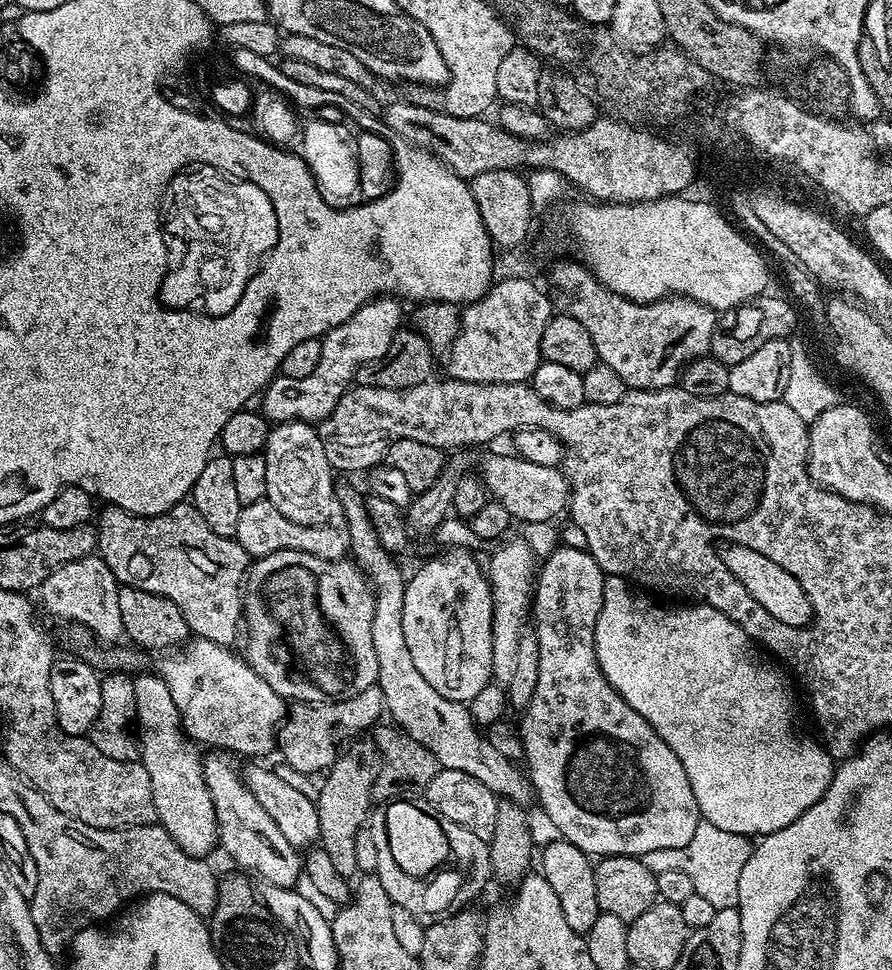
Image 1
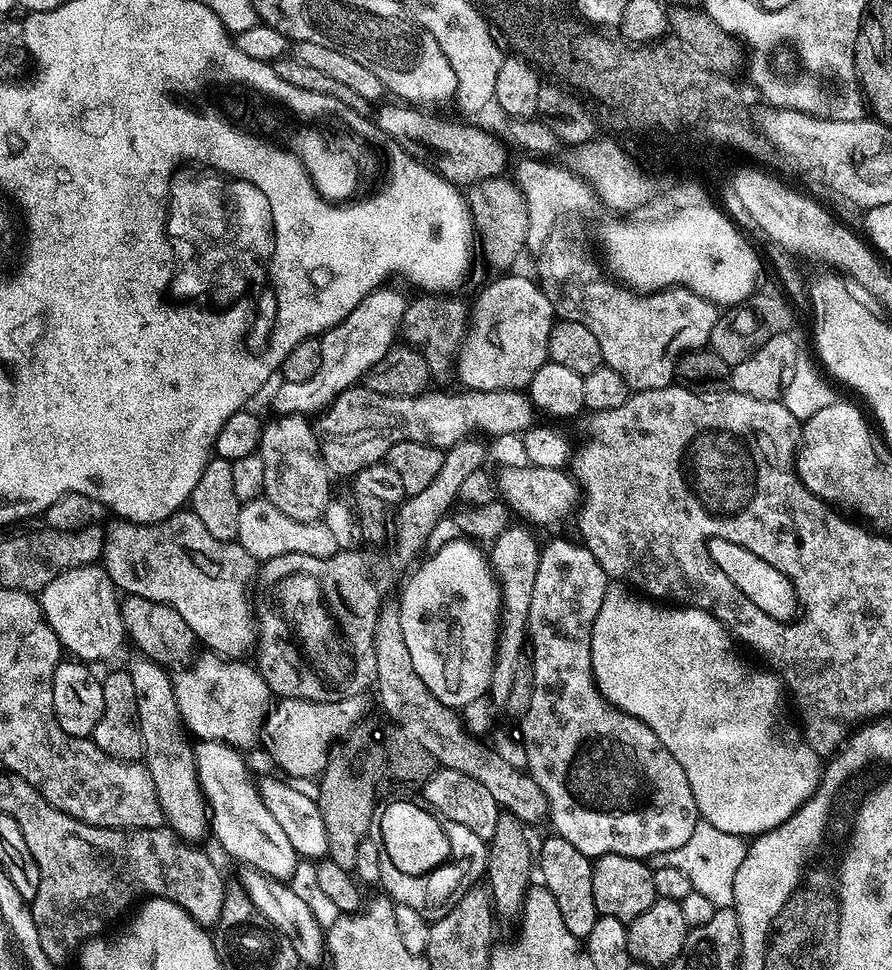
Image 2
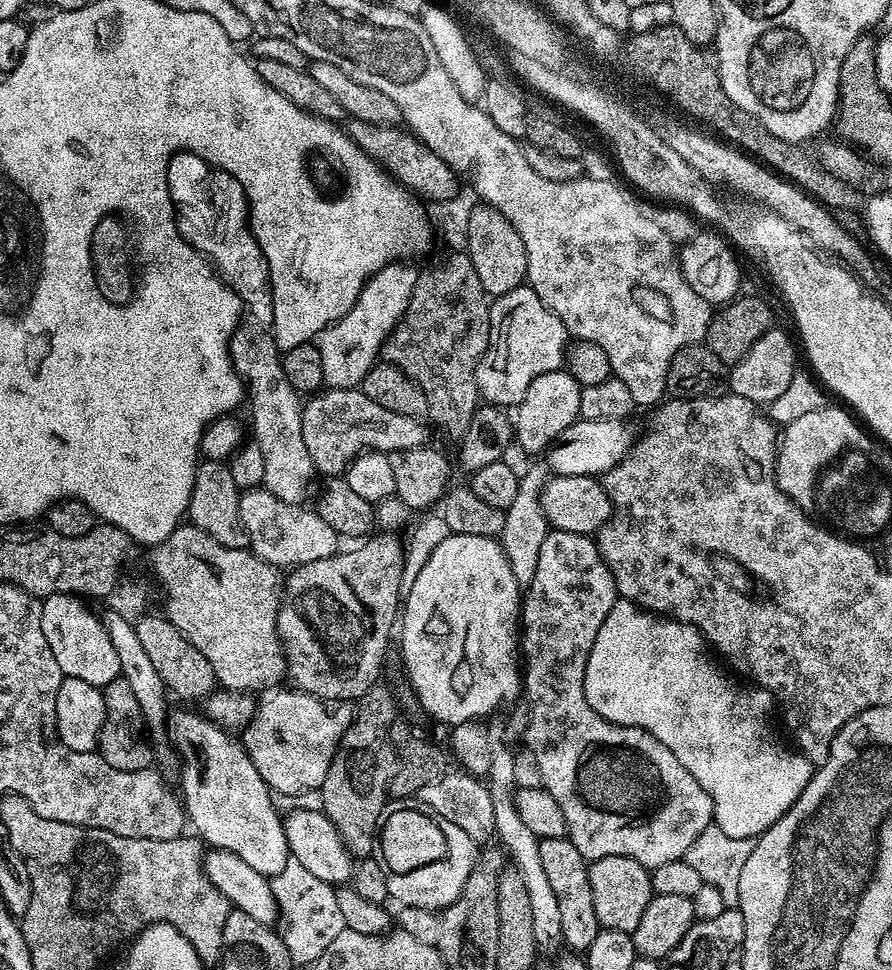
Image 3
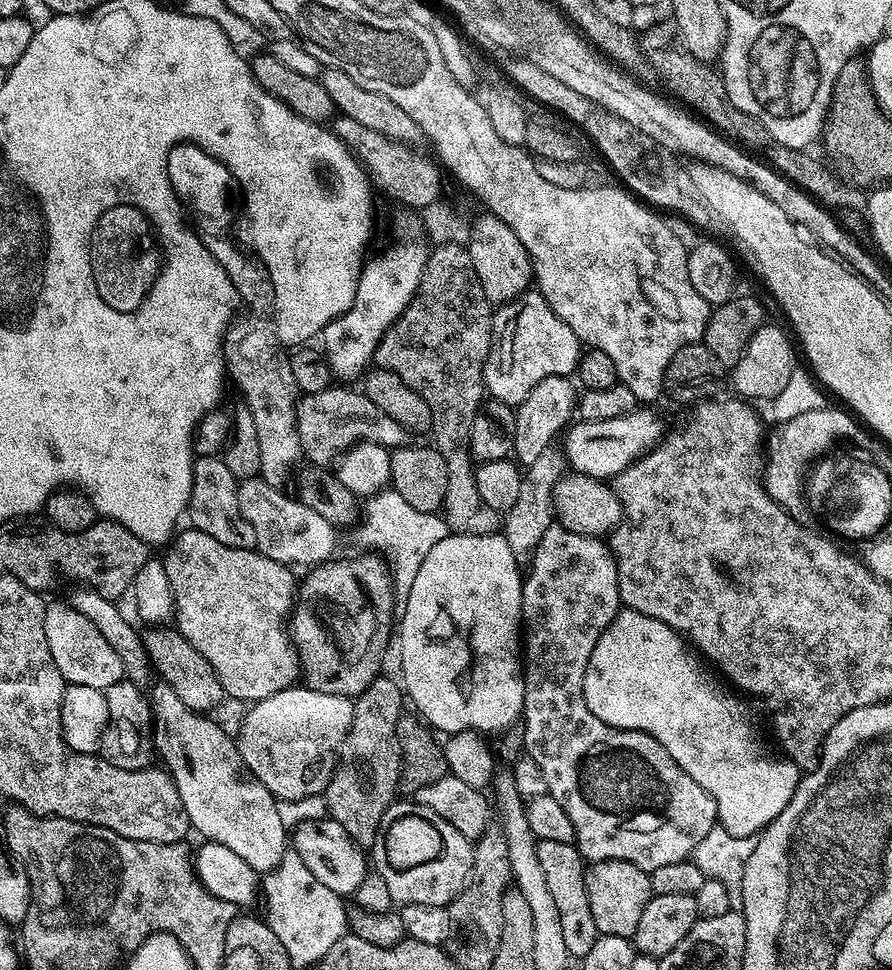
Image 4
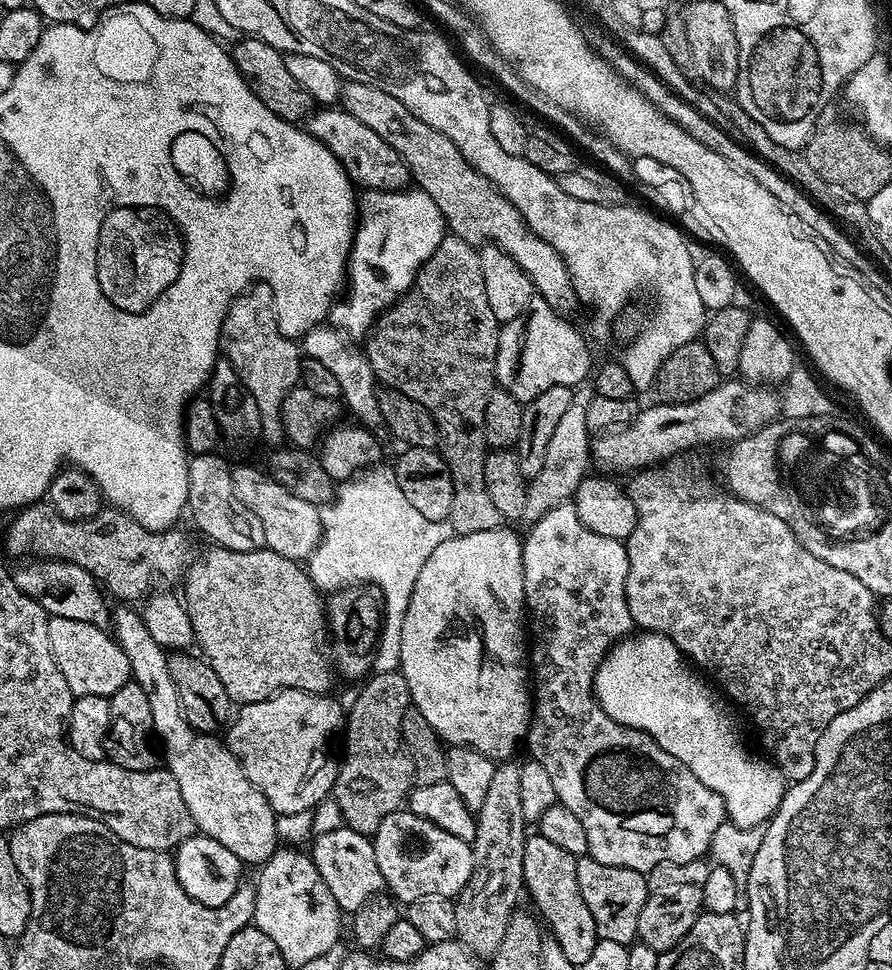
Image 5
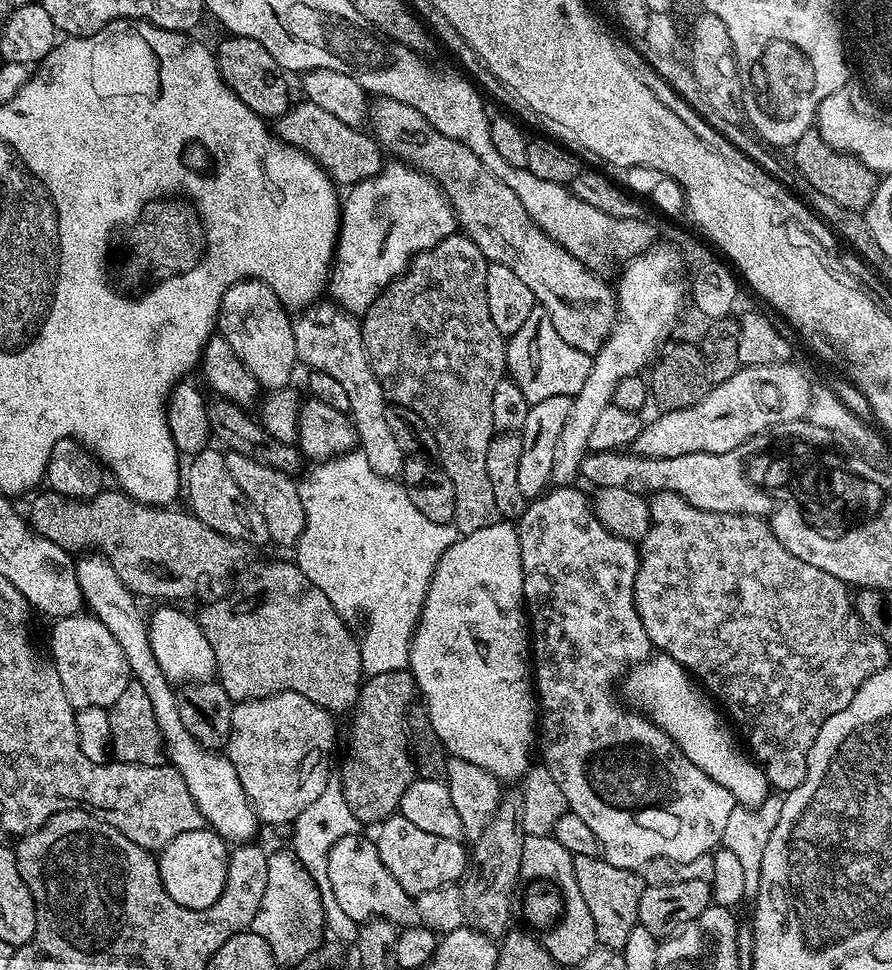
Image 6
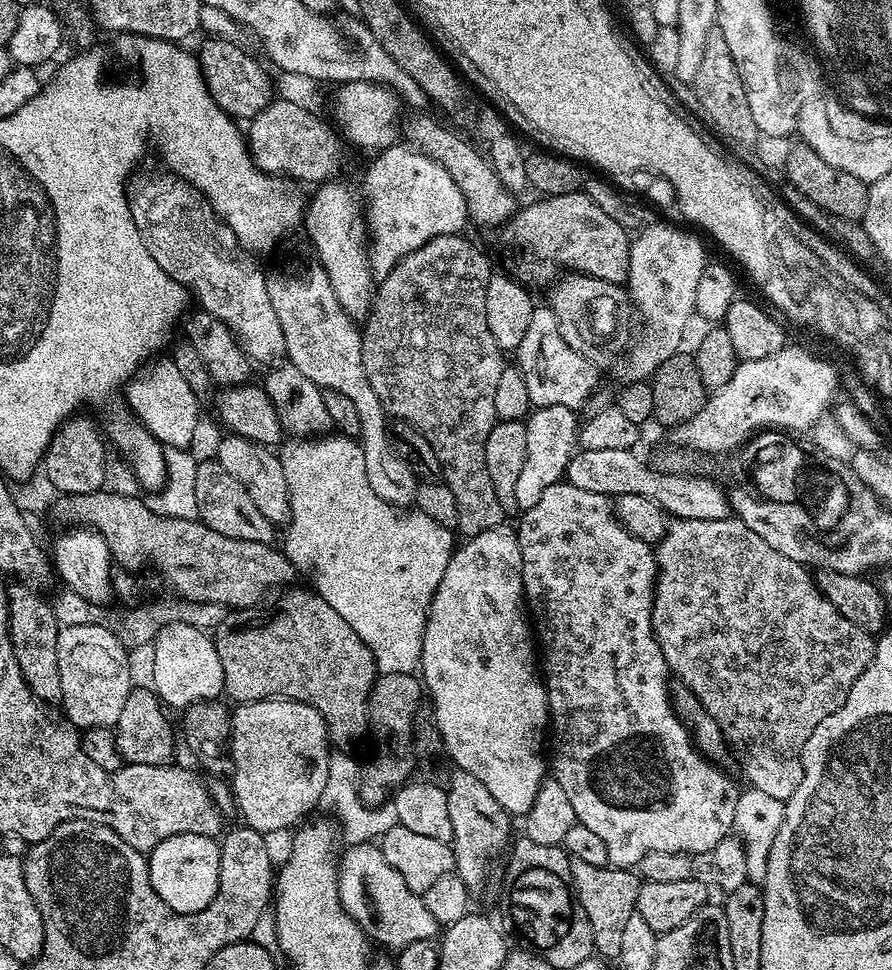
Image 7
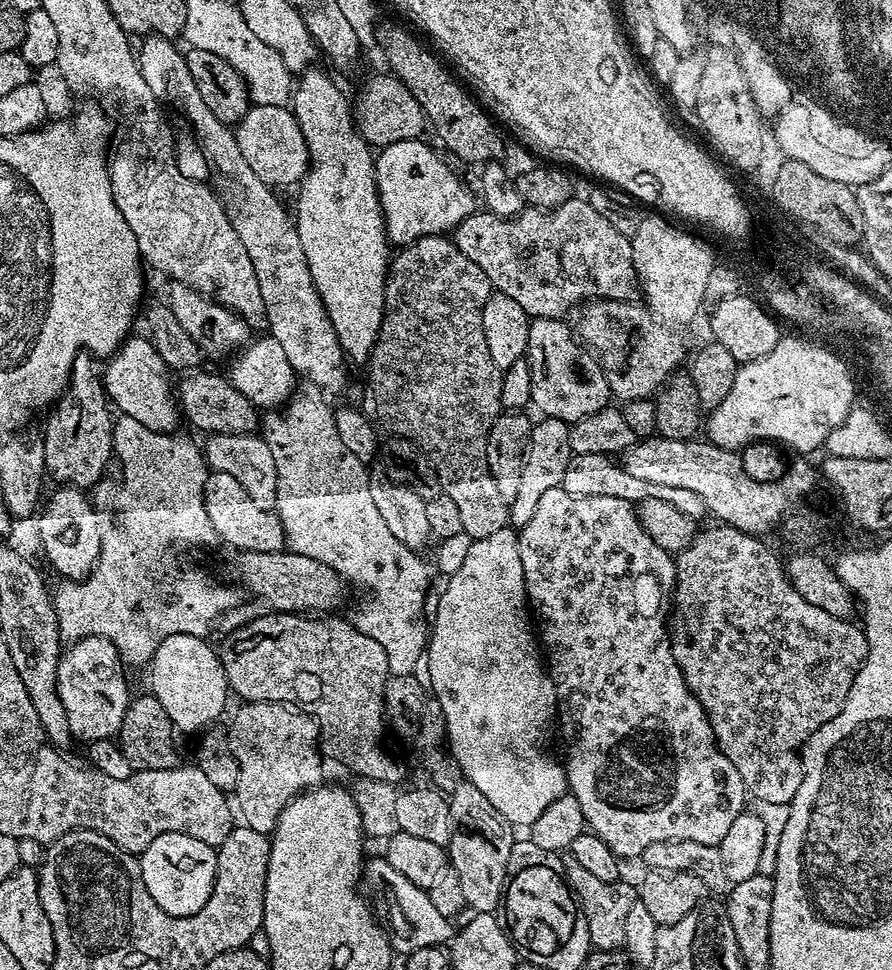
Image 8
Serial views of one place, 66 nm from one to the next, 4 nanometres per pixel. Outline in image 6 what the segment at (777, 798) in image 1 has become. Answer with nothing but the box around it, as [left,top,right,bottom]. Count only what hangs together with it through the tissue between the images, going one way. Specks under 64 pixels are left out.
[623,654,770,809]

